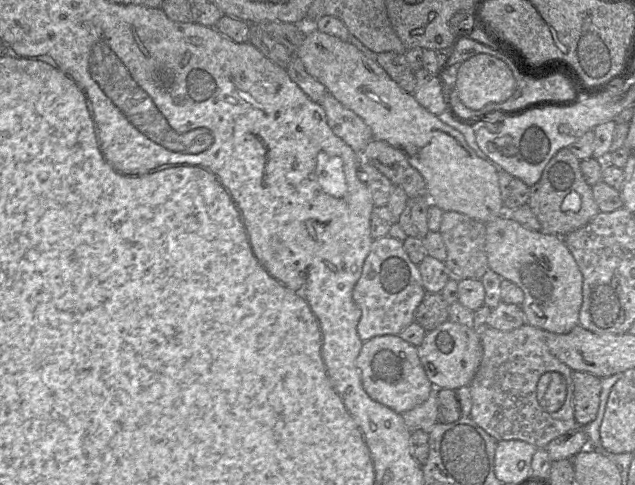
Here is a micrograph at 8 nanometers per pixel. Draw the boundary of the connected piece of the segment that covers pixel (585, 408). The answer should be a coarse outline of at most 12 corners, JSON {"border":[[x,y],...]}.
{"border":[[572,372],[574,418],[596,417],[601,379]]}

